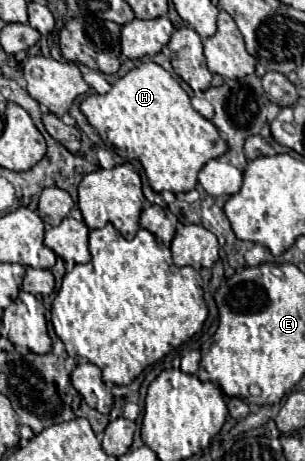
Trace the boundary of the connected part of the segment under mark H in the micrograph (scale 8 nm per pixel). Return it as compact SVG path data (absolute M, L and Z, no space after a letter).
M143 62L143 64L135 66L123 78L119 78L107 94L87 96L81 104L81 112L85 114L89 124L97 130L97 134L101 136L101 140L105 142L107 148L113 148L119 156L130 158L137 156L141 160L147 180L155 192L169 190L173 194L181 194L181 192L193 190L197 186L199 170L211 158L219 158L229 150L229 144L225 144L225 140L221 140L217 126L213 122L209 122L207 118L203 118L191 106L191 98L179 86L179 82L155 62Z

